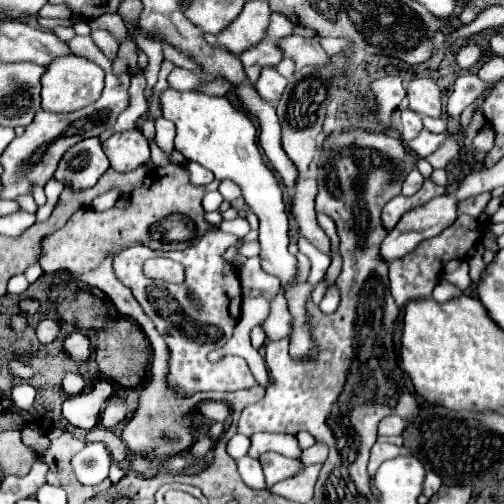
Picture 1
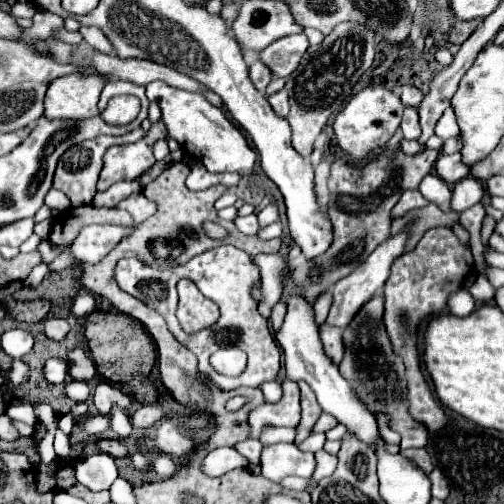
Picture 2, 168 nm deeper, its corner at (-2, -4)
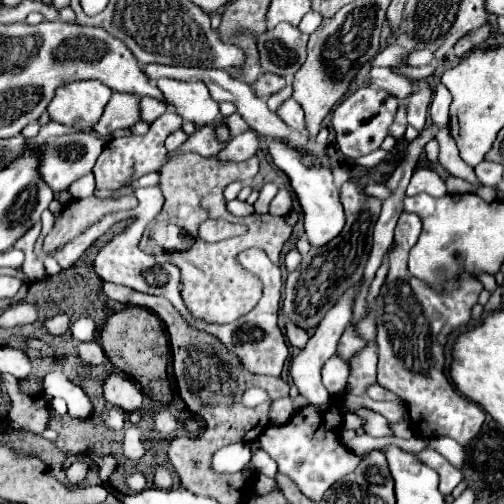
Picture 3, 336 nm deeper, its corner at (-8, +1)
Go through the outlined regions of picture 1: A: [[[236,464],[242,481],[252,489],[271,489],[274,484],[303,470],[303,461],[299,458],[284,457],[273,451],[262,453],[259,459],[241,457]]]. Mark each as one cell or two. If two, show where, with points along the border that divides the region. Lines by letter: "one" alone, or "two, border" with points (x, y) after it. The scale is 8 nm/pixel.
A: two, border (259, 459), (259, 465), (267, 487)

